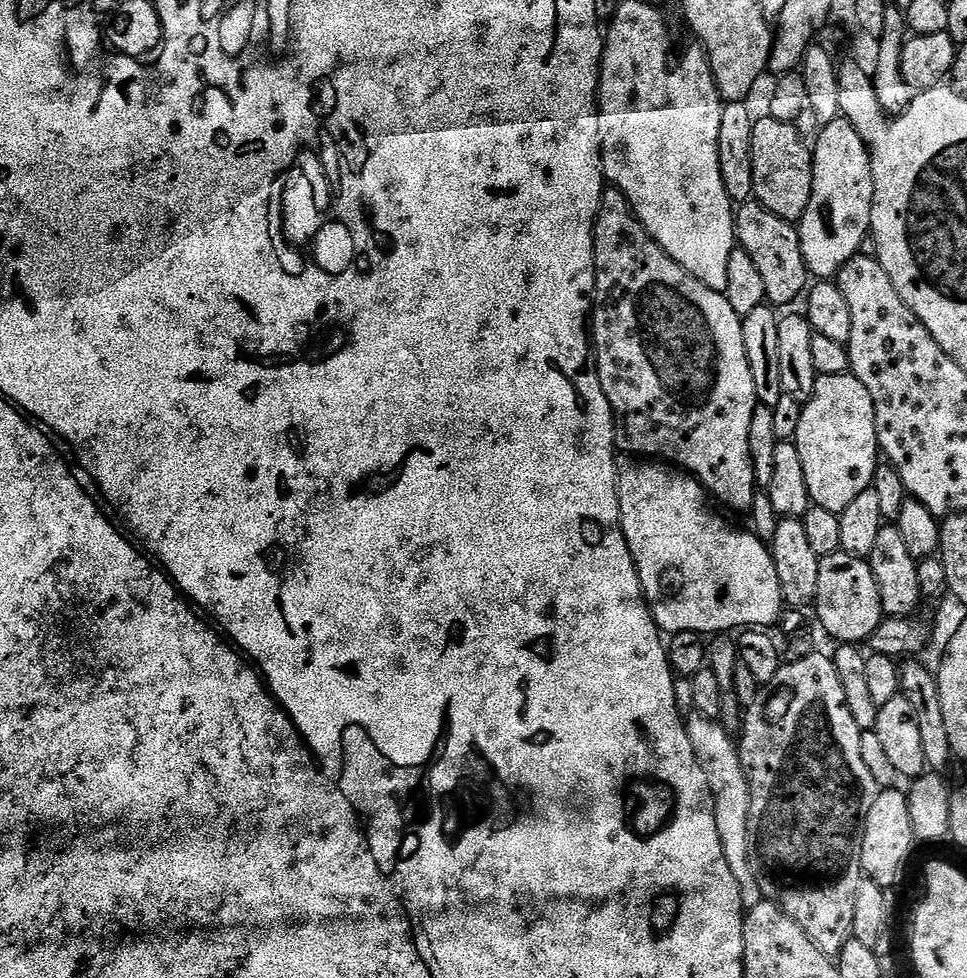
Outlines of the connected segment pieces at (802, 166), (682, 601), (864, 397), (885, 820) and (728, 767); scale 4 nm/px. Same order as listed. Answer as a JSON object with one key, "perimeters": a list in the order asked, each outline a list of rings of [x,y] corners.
{"perimeters":[[[[761,115],[754,123],[752,161],[754,162],[754,199],[778,218],[798,222],[810,206],[810,194],[814,190],[813,149],[804,141],[796,124],[778,122],[778,118]]],[[[632,454],[617,455],[616,472],[620,476],[620,525],[640,575],[640,585],[644,591],[644,598],[648,601],[649,608],[652,609],[652,617],[656,620],[656,626],[661,633],[699,632],[701,634],[709,634],[708,632],[712,632],[711,634],[728,634],[733,631],[731,628],[736,628],[735,630],[747,630],[749,628],[767,629],[772,626],[768,624],[776,626],[781,623],[781,615],[785,611],[786,605],[782,594],[782,586],[778,582],[778,570],[774,566],[774,558],[769,545],[761,540],[755,531],[747,530],[748,532],[743,532],[742,529],[735,528],[732,524],[727,524],[708,505],[710,496],[701,481],[679,467],[669,466],[664,462],[649,462],[647,459],[637,458]]],[[[851,374],[822,376],[803,409],[794,443],[802,458],[802,470],[806,470],[808,499],[822,510],[842,513],[862,490],[873,487],[881,455],[870,390]]],[[[893,786],[881,790],[876,795],[874,806],[864,823],[864,837],[860,851],[860,867],[867,879],[873,880],[885,890],[892,890],[896,879],[908,868],[908,859],[912,856],[912,844],[917,843],[914,826],[910,822],[910,806],[907,795]]],[[[693,711],[686,720],[690,734],[690,746],[694,746],[698,762],[712,787],[712,796],[716,800],[716,821],[725,850],[732,848],[747,849],[750,844],[750,825],[748,815],[752,799],[750,786],[740,761],[740,750],[733,733],[720,723],[719,719],[703,716]]]]}

